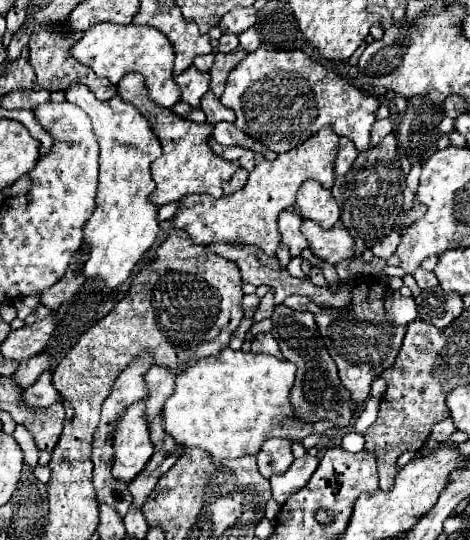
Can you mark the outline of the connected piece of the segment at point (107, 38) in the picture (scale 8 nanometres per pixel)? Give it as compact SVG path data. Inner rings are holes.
M97 22L93 28L85 30L83 38L73 44L71 56L77 58L81 64L89 66L97 76L109 78L117 84L125 72L141 72L145 76L149 96L155 104L171 108L181 100L181 90L173 80L173 60L175 50L165 34L151 26L119 26L113 22Z

